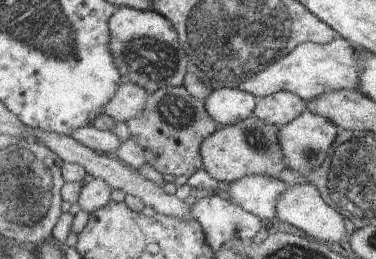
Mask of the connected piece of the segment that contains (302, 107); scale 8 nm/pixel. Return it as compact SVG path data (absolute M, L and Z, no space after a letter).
M280 91L260 100L253 112L254 117L270 124L287 125L309 108L308 101L292 91Z

